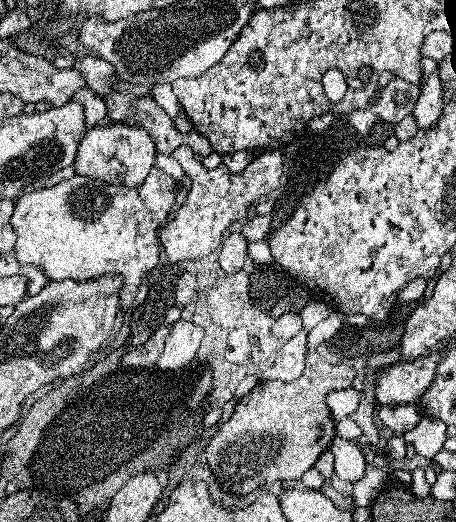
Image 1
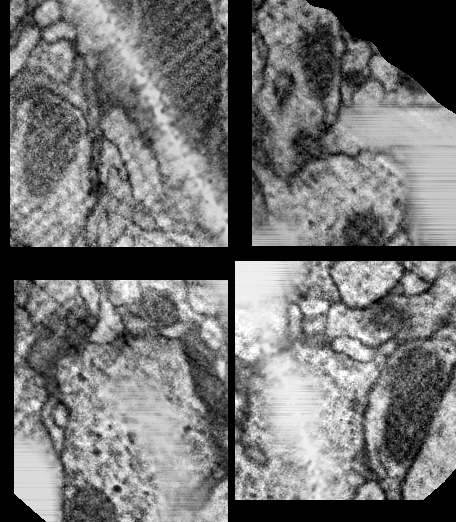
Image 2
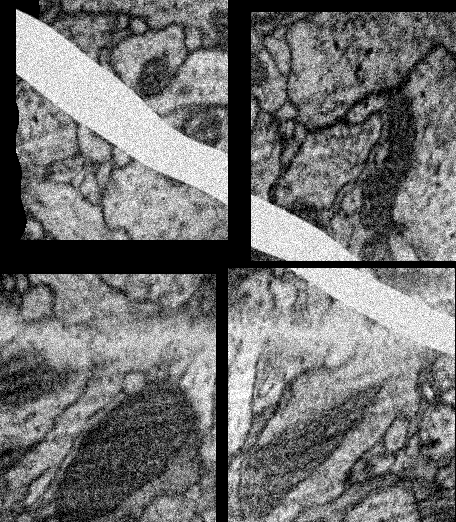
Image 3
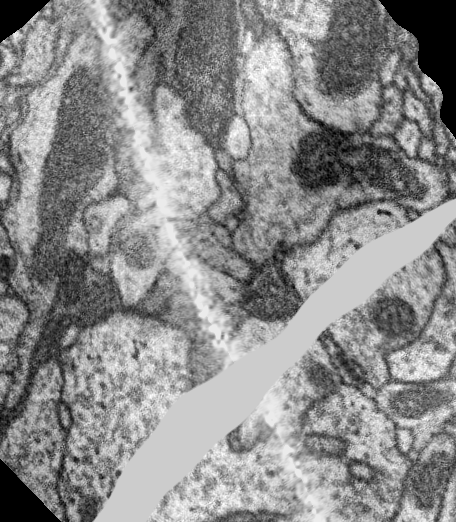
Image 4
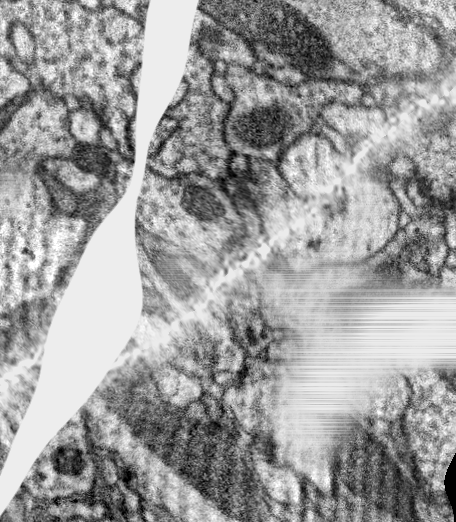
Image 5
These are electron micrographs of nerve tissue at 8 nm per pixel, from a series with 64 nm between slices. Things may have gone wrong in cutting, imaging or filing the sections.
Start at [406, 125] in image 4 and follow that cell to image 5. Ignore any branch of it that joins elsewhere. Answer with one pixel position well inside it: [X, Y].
[453, 283]

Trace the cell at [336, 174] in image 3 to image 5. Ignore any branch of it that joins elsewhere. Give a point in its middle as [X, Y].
[184, 213]

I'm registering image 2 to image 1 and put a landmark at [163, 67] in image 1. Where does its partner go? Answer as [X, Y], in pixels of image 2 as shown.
[396, 369]

